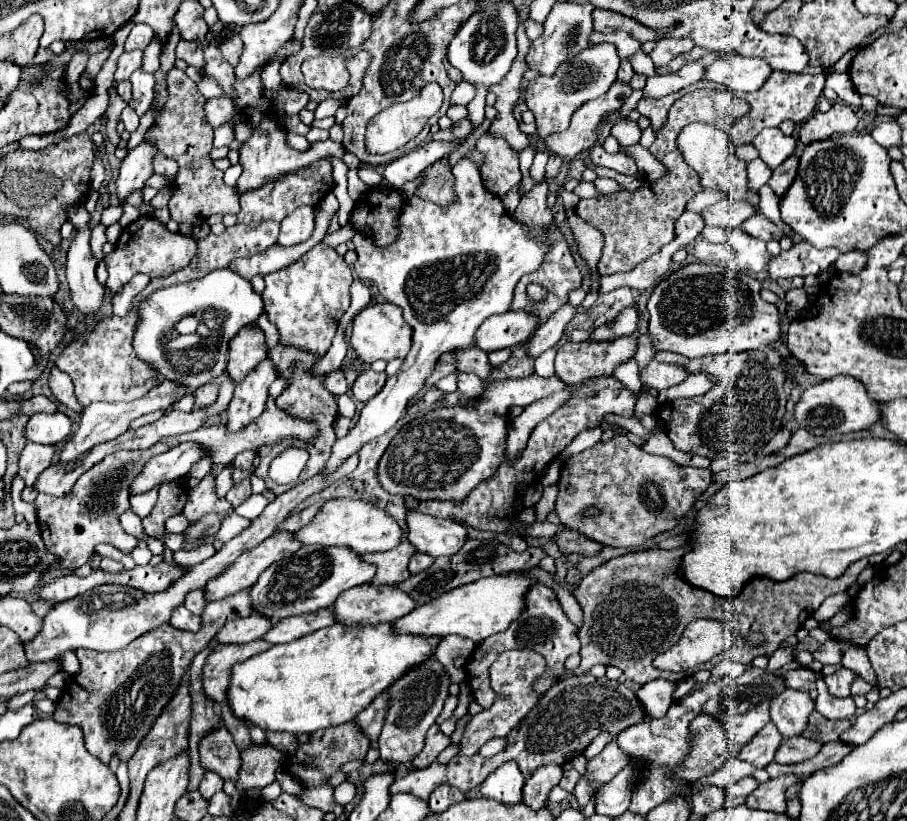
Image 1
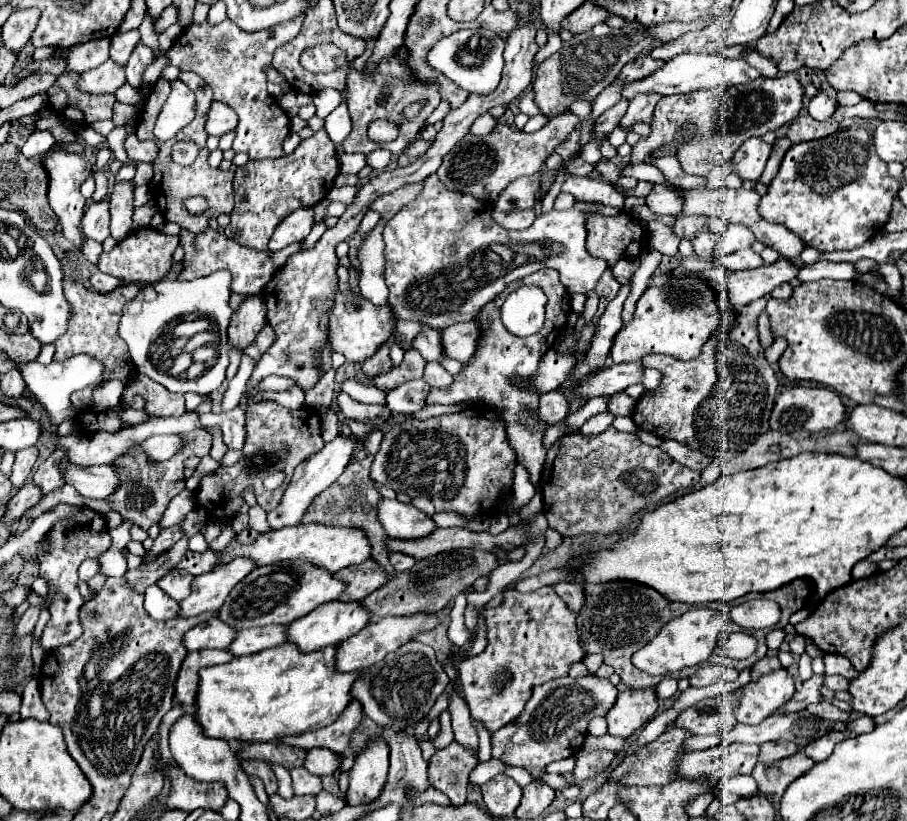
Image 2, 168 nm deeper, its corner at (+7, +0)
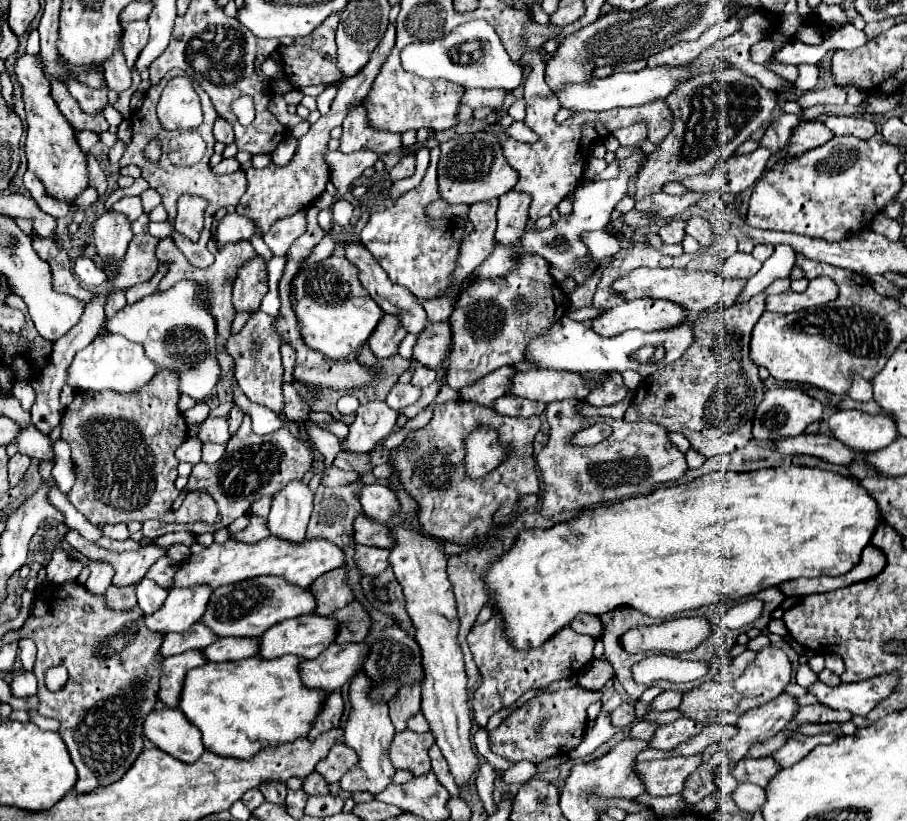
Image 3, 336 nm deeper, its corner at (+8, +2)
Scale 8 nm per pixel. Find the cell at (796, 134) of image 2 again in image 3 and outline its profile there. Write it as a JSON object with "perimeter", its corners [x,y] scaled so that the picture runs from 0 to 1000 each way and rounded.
{"perimeter":[[[884,146],[878,158],[873,158],[871,173],[869,173],[869,188],[878,190],[886,183],[895,183],[905,178],[918,168],[918,162],[902,146]]]}

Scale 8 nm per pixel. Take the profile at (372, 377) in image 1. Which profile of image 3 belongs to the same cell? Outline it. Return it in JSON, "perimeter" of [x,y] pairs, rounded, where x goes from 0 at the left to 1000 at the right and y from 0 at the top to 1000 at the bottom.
{"perimeter":[[[423,382],[419,397],[415,397],[415,407],[406,412],[406,421],[415,436],[430,436],[439,429],[441,414],[448,409],[448,402],[432,387],[432,382]]]}

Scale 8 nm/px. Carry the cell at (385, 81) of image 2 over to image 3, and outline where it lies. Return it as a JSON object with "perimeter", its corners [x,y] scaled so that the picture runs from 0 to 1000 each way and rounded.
{"perimeter":[[[404,122],[393,127],[379,151],[377,151],[377,166],[375,166],[375,185],[386,188],[393,183],[410,183],[417,188],[426,185],[437,185],[443,180],[443,168],[441,163],[432,163],[419,156],[412,156],[406,146],[404,136]]]}

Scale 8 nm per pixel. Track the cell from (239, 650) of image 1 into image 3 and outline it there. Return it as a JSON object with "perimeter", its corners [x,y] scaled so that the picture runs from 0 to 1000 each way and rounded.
{"perimeter":[[[207,792],[196,799],[181,801],[179,811],[179,833],[176,833],[176,853],[187,860],[196,862],[198,857],[198,845],[203,838],[203,823],[209,814],[225,811],[229,804],[223,797],[223,792]]]}

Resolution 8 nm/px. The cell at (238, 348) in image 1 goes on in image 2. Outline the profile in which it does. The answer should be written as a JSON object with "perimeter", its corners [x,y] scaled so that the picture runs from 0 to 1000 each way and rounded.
{"perimeter":[[[288,358],[272,361],[266,373],[257,380],[257,390],[252,392],[252,414],[264,424],[275,421],[286,402],[294,392],[294,375]]]}

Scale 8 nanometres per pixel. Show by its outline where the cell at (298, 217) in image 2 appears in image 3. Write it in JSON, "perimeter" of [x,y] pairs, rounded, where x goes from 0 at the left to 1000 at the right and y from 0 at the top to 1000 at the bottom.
{"perimeter":[[[331,256],[300,275],[295,285],[291,285],[293,300],[300,305],[302,312],[313,312],[322,295],[337,283],[337,256]]]}

